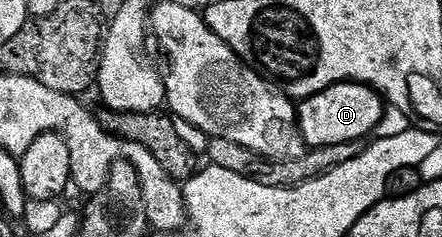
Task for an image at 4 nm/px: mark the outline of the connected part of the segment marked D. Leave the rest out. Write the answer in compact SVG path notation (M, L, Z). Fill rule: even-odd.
M334 84L321 94L313 94L302 101L297 108L297 116L301 121L301 131L308 149L337 146L338 144L354 144L368 139L367 135L383 120L385 101L374 88L367 84Z

